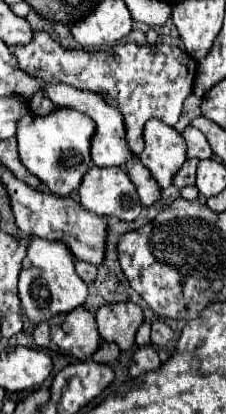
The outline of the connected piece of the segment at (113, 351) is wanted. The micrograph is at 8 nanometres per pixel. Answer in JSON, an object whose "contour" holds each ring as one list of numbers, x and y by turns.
{"contour":[[101,340,101,346,99,346,99,350,93,354,93,360,99,362,99,364,107,364,107,362,117,360,117,358,119,358,119,352,121,352,121,350,117,348,117,344,107,342,107,340]]}

